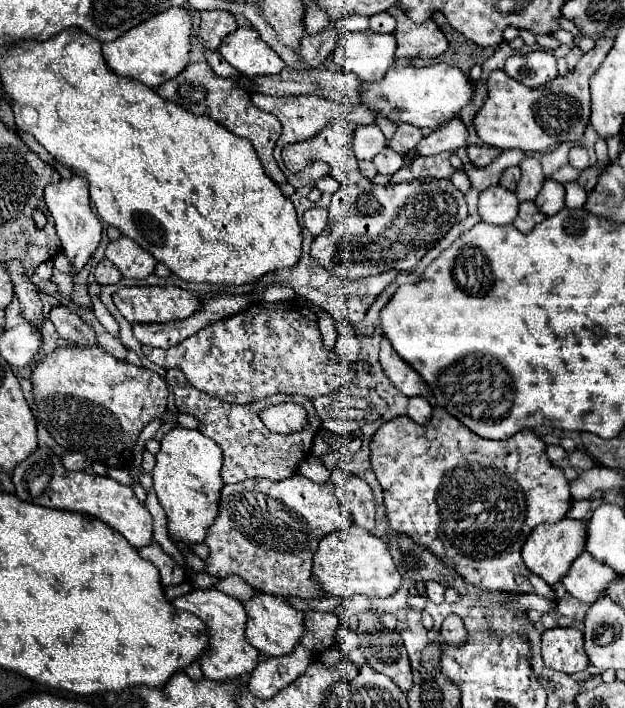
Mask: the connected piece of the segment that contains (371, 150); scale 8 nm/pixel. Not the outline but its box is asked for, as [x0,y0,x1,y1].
[353,124,387,160]

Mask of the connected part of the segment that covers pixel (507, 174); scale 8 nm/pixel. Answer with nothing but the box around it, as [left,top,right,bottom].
[501,166,521,190]

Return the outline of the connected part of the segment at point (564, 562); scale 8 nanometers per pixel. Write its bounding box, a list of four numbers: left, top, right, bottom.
[523,518,585,586]

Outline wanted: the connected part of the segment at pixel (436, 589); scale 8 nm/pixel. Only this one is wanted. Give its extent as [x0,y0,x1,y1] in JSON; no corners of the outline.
[425,582,445,604]

